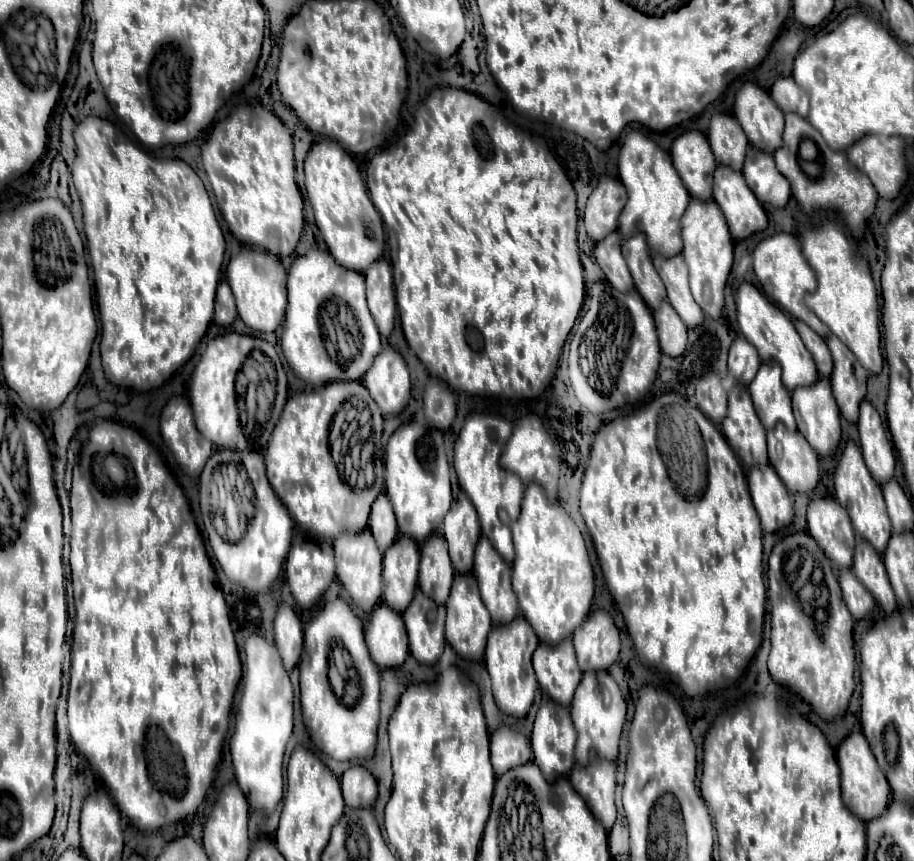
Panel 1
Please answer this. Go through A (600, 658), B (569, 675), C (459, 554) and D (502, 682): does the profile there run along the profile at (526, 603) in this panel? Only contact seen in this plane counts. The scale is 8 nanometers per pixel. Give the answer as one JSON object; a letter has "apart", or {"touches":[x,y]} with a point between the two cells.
{"A":{"touches":[583,621]},"B":{"touches":[556,643]},"C":"apart","D":{"touches":[530,626]}}

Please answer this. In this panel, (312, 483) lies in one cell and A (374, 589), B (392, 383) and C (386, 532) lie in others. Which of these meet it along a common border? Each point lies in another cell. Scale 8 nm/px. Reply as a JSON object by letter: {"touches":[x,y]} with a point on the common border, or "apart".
{"A":{"touches":[349,532]},"B":{"touches":[372,397]},"C":{"touches":[371,507]}}

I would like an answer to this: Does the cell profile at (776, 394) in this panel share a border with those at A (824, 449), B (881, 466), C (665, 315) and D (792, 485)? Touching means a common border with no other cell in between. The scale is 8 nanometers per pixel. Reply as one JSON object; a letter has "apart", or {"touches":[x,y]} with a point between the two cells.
{"A":{"touches":[792,410]},"B":"apart","C":"apart","D":{"touches":[784,425]}}

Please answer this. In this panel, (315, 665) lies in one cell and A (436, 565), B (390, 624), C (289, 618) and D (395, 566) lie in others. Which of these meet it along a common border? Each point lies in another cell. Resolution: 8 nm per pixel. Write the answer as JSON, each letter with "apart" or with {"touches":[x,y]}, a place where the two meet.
{"A":"apart","B":{"touches":[369,651]},"C":{"touches":[303,644]},"D":"apart"}

